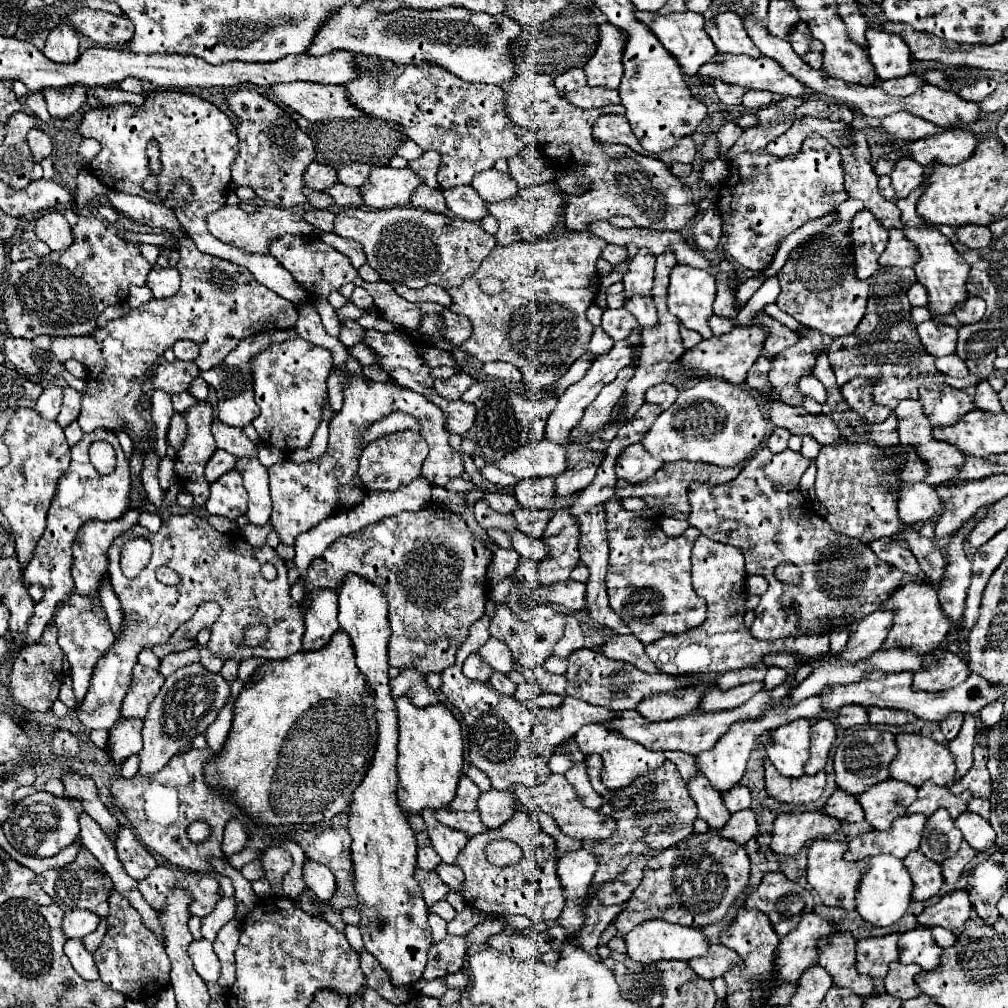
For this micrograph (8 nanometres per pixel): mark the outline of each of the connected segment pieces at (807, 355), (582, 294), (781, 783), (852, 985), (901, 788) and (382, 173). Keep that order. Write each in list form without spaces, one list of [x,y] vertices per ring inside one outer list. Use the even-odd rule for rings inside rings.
[[[807,329],[799,343],[777,353],[771,363],[771,371],[767,375],[771,393],[761,393],[765,399],[781,401],[791,407],[803,405],[803,393],[799,391],[799,379],[813,375],[817,355],[827,349],[823,335],[815,329]]]
[[[565,231],[535,243],[517,241],[507,247],[493,247],[493,251],[461,287],[447,291],[453,299],[449,309],[457,315],[465,315],[473,325],[473,335],[459,349],[467,351],[481,363],[507,361],[515,365],[523,373],[523,383],[529,387],[529,391],[539,393],[551,389],[589,349],[593,325],[587,321],[585,311],[597,295],[599,273],[595,263],[605,247],[607,241],[595,237],[591,231]]]
[[[765,759],[765,789],[767,793],[781,801],[781,803],[793,803],[803,805],[817,801],[825,787],[825,771],[819,771],[817,775],[803,775],[797,779],[783,777],[769,759]]]
[[[833,933],[831,939],[817,941],[819,959],[817,963],[825,967],[831,975],[835,987],[847,987],[859,997],[869,997],[873,991],[873,981],[867,975],[857,973],[855,969],[855,939],[851,933]]]
[[[887,779],[885,783],[873,785],[857,795],[859,805],[863,807],[865,819],[877,831],[891,827],[893,819],[905,815],[907,807],[917,799],[917,789],[909,783]]]
[[[373,167],[365,185],[359,187],[363,203],[371,209],[391,209],[409,205],[411,193],[423,181],[411,169]]]

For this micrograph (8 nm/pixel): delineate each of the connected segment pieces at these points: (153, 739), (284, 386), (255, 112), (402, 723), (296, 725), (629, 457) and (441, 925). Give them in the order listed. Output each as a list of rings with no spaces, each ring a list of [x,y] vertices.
[[[191,663],[181,667],[177,673],[169,675],[153,699],[147,717],[143,719],[143,751],[139,753],[139,773],[153,775],[163,769],[173,755],[191,749],[191,739],[203,733],[217,717],[217,711],[225,705],[229,697],[229,683],[219,675],[207,671],[201,663]]]
[[[301,337],[271,343],[265,351],[251,357],[253,397],[261,409],[253,427],[265,443],[281,451],[309,447],[313,433],[321,423],[321,407],[327,399],[325,381],[331,369],[331,351],[325,351]]]
[[[241,89],[227,97],[231,111],[239,117],[239,153],[231,165],[231,181],[237,187],[251,187],[259,199],[295,207],[305,203],[303,195],[303,173],[305,167],[315,159],[311,139],[297,127],[297,123],[267,97],[253,89]]]
[[[409,699],[395,701],[399,719],[399,759],[397,759],[397,799],[405,815],[421,813],[423,809],[441,809],[455,799],[457,781],[463,767],[463,735],[453,713],[441,703],[419,709]]]
[[[337,633],[321,651],[299,651],[289,659],[263,663],[235,701],[233,725],[223,751],[205,765],[205,783],[227,795],[255,825],[311,825],[333,819],[347,809],[355,787],[373,761],[377,741],[373,697],[355,665],[349,635]]]
[[[641,443],[627,447],[619,459],[617,459],[617,477],[625,479],[629,483],[643,483],[645,479],[649,479],[655,471],[661,469],[661,461],[651,457],[649,451],[645,447],[641,447]]]
[[[429,913],[429,925],[431,925],[431,933],[433,933],[433,941],[439,943],[447,937],[447,923],[435,915],[435,913]]]

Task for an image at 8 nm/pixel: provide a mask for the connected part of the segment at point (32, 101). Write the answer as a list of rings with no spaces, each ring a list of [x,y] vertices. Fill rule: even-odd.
[[[31,93],[27,99],[25,99],[25,105],[29,109],[31,115],[37,115],[37,119],[41,119],[43,123],[49,123],[51,115],[47,111],[47,105],[45,105],[45,99],[41,93]]]

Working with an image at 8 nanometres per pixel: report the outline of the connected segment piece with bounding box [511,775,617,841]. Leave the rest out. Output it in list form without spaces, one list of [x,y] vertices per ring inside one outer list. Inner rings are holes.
[[[551,775],[545,785],[535,787],[535,789],[533,789],[533,787],[511,787],[511,791],[515,793],[517,801],[519,801],[531,815],[549,813],[549,815],[555,819],[555,823],[559,825],[559,829],[561,829],[565,835],[569,835],[569,837],[573,837],[573,839],[577,839],[577,841],[587,839],[587,837],[589,837],[589,839],[595,839],[595,841],[597,841],[597,839],[607,839],[607,837],[615,831],[615,827],[617,827],[617,823],[615,823],[613,819],[601,815],[599,811],[585,809],[585,807],[581,805],[581,801],[577,799],[573,785],[569,785],[563,775]]]

